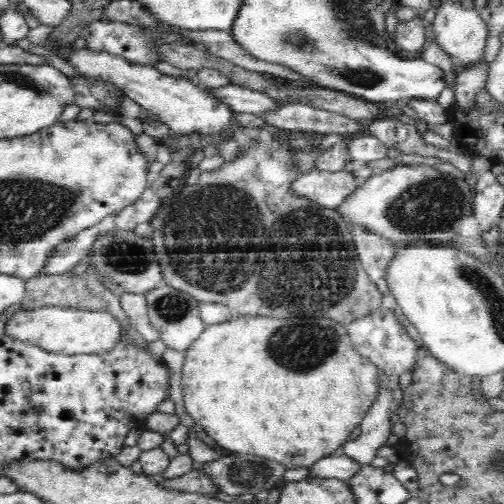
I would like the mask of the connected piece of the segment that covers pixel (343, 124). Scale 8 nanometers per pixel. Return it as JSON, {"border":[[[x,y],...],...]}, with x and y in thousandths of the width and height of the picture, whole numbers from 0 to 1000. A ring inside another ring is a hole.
{"border":[[[567,204],[548,218],[520,222],[512,230],[560,258],[667,264],[690,272],[690,266],[710,262],[714,256],[714,248],[698,234],[599,204]]]}

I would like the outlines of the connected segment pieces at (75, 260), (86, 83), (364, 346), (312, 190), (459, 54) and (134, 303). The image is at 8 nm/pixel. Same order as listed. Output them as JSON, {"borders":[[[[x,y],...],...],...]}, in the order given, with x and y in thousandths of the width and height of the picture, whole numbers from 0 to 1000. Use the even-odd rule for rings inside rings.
{"borders":[[[[190,448],[169,452],[143,474],[115,484],[91,520],[79,548],[107,548],[153,534],[163,526],[171,496],[192,476],[198,456]]],[[[159,147],[159,155],[139,155],[151,183],[151,202],[163,218],[188,218],[202,226],[220,224],[234,230],[234,206],[246,194],[242,179],[232,177],[222,165],[175,155]],[[192,214],[192,216],[190,216]]],[[[754,605],[726,621],[724,627],[708,629],[706,635],[690,643],[688,659],[698,688],[714,704],[736,714],[738,722],[744,722],[752,732],[760,732],[760,738],[770,744],[794,746],[821,734],[825,702],[831,690],[772,613]]],[[[619,335],[585,357],[579,379],[625,399],[635,411],[669,415],[712,367],[714,359],[698,341],[681,335],[671,341]]],[[[877,8],[859,42],[859,71],[865,87],[899,117],[899,127],[931,135],[956,123],[960,91],[964,91],[966,46],[956,42],[952,26],[940,20],[921,20],[913,8]]],[[[248,579],[236,591],[240,609],[254,629],[254,647],[266,651],[296,681],[317,673],[317,661],[302,647],[294,623],[294,601],[286,581]]]]}

